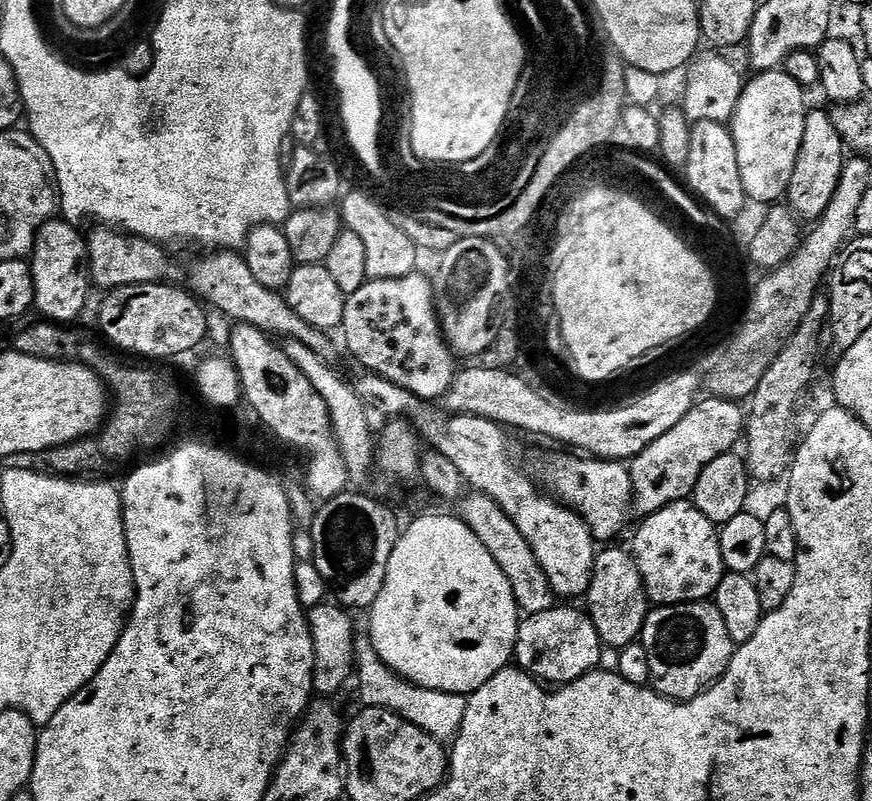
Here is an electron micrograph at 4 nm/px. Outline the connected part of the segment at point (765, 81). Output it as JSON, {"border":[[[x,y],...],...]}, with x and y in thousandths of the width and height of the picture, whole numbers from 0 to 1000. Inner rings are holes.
{"border":[[[898,87],[868,90],[861,97],[864,100],[859,105],[857,101],[850,109],[844,141],[837,151],[837,166],[844,194],[845,220],[854,246],[881,257],[893,251],[890,250],[893,245],[896,248],[900,243],[904,217],[917,186],[924,115]]]}

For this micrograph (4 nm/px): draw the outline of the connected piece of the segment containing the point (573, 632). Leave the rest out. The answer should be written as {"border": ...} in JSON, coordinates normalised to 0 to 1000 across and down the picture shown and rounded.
{"border":[[[634,757],[624,764],[611,764],[597,773],[592,793],[589,824],[607,844],[628,856],[653,854],[685,833],[690,805],[686,787],[669,763]]]}

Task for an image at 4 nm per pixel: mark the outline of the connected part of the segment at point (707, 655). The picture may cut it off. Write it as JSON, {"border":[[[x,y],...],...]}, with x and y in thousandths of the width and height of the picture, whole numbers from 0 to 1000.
{"border":[[[817,752],[749,758],[739,774],[736,794],[745,858],[767,874],[795,874],[828,843],[842,813],[839,798]]]}

